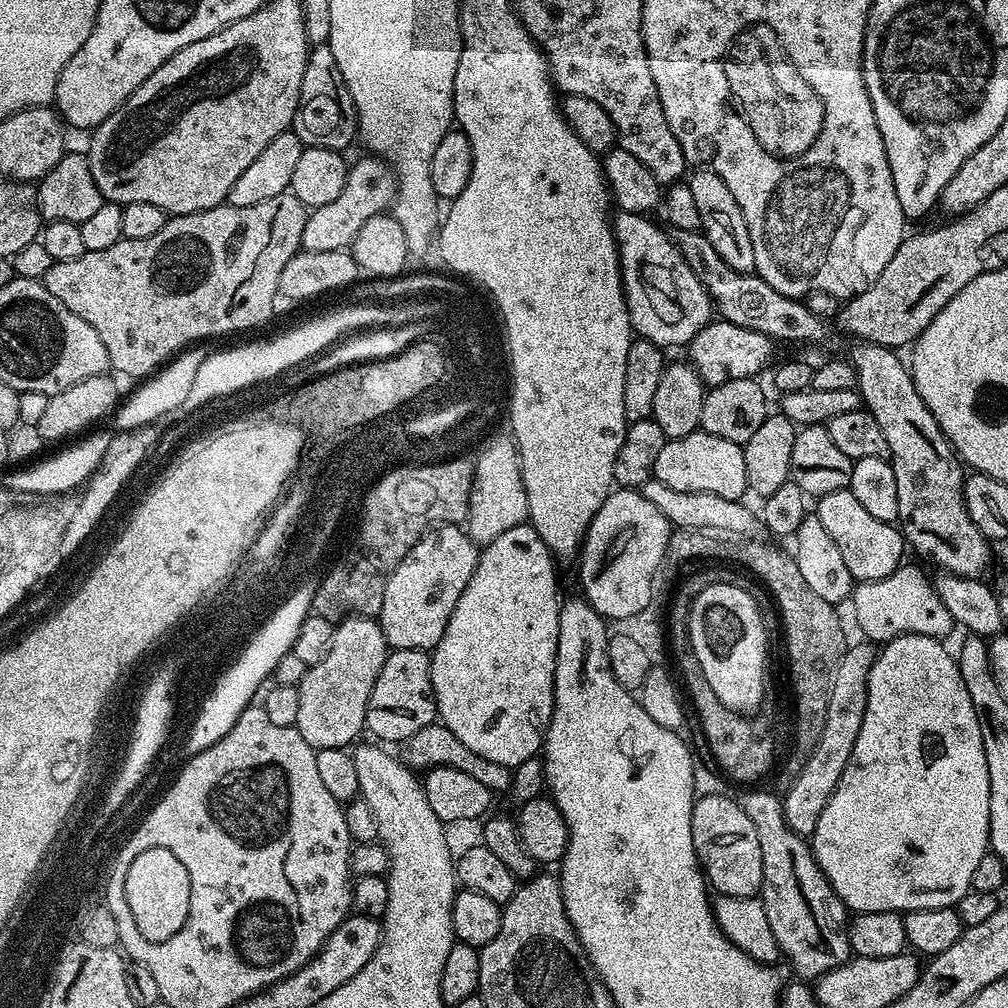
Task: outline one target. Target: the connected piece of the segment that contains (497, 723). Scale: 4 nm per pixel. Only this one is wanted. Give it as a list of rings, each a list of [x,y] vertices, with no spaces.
[[[525,522],[514,526],[514,530],[506,530],[506,534],[498,534],[494,542],[483,545],[474,574],[466,590],[462,590],[462,598],[458,598],[458,606],[454,606],[454,614],[450,614],[442,638],[430,652],[432,661],[430,678],[432,693],[436,696],[439,723],[451,730],[454,738],[459,738],[466,747],[474,750],[474,754],[482,754],[482,758],[490,758],[490,762],[498,762],[513,770],[543,749],[544,735],[548,732],[554,710],[554,674],[558,654],[558,622],[562,596],[556,593],[556,568],[552,563],[554,563],[552,553],[548,551],[546,542],[542,542],[542,538],[533,530],[531,523]]]

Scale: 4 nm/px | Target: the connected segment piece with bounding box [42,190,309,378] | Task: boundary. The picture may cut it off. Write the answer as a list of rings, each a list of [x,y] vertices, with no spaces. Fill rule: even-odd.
[[[290,190],[278,194],[274,198],[266,198],[266,202],[257,202],[254,206],[234,206],[227,202],[219,204],[217,208],[211,208],[205,212],[195,212],[185,216],[172,216],[158,230],[158,234],[153,234],[150,238],[138,238],[137,240],[120,239],[114,246],[107,250],[94,250],[93,252],[84,252],[74,262],[53,262],[46,271],[42,283],[66,310],[73,312],[86,326],[94,326],[98,338],[102,338],[102,346],[106,346],[108,363],[113,369],[117,368],[124,376],[140,376],[147,378],[154,372],[163,368],[168,361],[172,360],[177,353],[197,342],[207,341],[207,336],[224,336],[227,332],[244,332],[247,328],[256,328],[259,324],[264,324],[272,316],[272,307],[278,301],[280,291],[280,278],[286,262],[301,251],[302,230],[308,221],[309,209],[304,207],[302,202]]]

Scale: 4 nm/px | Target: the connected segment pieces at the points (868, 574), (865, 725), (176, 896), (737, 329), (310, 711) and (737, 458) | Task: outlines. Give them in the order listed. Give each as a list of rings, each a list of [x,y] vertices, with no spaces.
[[[843,488],[834,494],[826,494],[815,501],[814,514],[830,534],[834,546],[838,546],[853,581],[878,580],[892,575],[899,568],[906,553],[906,541],[895,523],[887,524],[882,518],[874,518],[854,498],[851,490]]]
[[[906,633],[894,636],[892,640],[885,643],[883,647],[875,653],[870,674],[868,675],[868,685],[866,686],[866,714],[862,714],[862,730],[858,730],[858,742],[854,742],[854,750],[850,754],[850,762],[846,762],[846,770],[842,770],[842,778],[830,794],[830,802],[826,802],[826,810],[822,810],[822,818],[818,818],[818,826],[810,837],[812,853],[818,862],[818,866],[823,870],[832,889],[838,894],[838,898],[844,903],[845,908],[853,913],[861,912],[913,912],[914,910],[934,910],[935,908],[951,908],[955,906],[962,897],[972,887],[974,870],[977,869],[978,862],[981,861],[985,853],[989,851],[988,831],[990,830],[990,770],[986,770],[986,750],[982,750],[982,730],[978,726],[978,714],[974,714],[974,702],[970,702],[970,693],[966,691],[966,682],[962,682],[960,666],[955,655],[952,656],[943,648],[944,644],[934,637],[924,637],[918,633]]]
[[[142,850],[131,860],[126,874],[123,902],[132,916],[128,925],[137,928],[145,943],[174,938],[175,931],[182,928],[182,923],[189,916],[190,890],[192,884],[172,854],[164,850]]]
[[[714,318],[702,330],[698,330],[698,334],[694,334],[686,352],[692,359],[691,371],[705,385],[711,386],[722,382],[734,382],[734,378],[759,377],[761,375],[759,372],[768,363],[769,365],[773,363],[772,348],[774,342],[766,334],[758,334],[733,322]]]
[[[351,615],[335,625],[336,633],[330,646],[330,654],[322,658],[322,662],[311,665],[308,673],[299,684],[298,722],[296,729],[306,738],[311,748],[342,748],[347,749],[357,739],[356,735],[365,731],[366,710],[370,702],[370,694],[374,690],[374,682],[382,670],[389,654],[388,640],[375,619]]]
[[[703,430],[686,434],[686,438],[665,439],[662,450],[654,461],[654,478],[658,482],[666,482],[666,486],[674,490],[718,494],[718,498],[731,500],[740,500],[748,492],[743,447]]]

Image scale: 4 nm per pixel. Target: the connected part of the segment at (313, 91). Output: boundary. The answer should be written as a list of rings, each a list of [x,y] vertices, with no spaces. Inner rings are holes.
[[[327,44],[315,45],[309,51],[306,62],[306,74],[302,74],[300,105],[292,119],[291,131],[309,148],[325,148],[343,153],[358,136],[356,127],[356,107],[346,90],[342,70],[334,62],[334,50]]]

